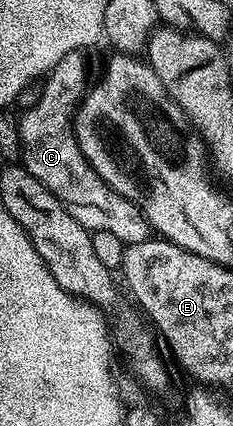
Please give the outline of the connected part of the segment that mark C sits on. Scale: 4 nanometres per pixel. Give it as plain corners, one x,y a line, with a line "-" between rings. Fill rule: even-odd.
80,52
68,53
55,63
43,81
43,95
31,111
20,114
22,157
25,170
51,190
85,229
111,231
123,244
150,240
148,221
137,206
123,199
93,170
73,134
73,114
87,88
85,61

